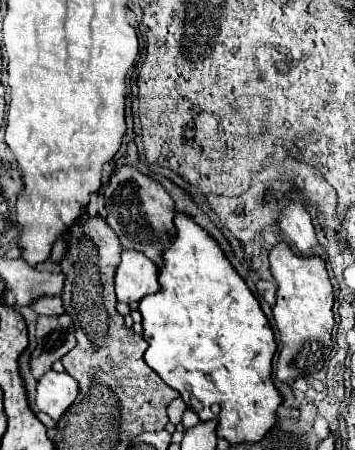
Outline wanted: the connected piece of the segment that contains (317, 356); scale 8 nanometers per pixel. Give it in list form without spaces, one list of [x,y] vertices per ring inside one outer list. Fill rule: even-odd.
[[[279,242],[269,254],[269,266],[277,280],[277,304],[273,316],[281,334],[283,350],[277,358],[277,380],[293,382],[307,378],[321,370],[331,356],[331,330],[333,330],[333,286],[327,276],[325,262],[317,256],[299,258],[285,242]]]

